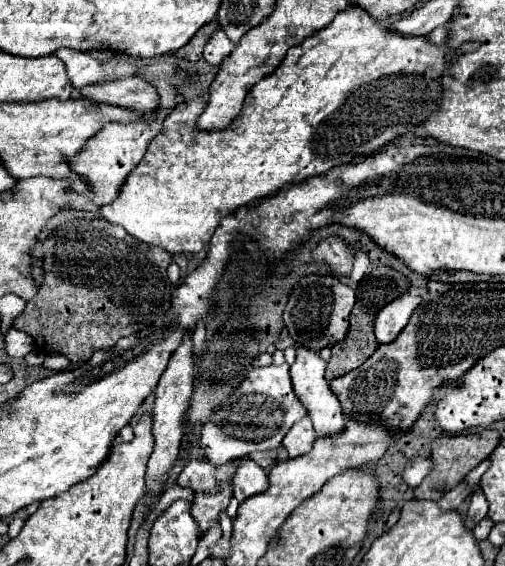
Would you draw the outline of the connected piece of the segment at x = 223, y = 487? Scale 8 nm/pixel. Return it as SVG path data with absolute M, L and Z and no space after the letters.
M189 461L177 477L177 485L191 487L197 499L191 504L191 514L201 531L207 531L219 523L219 511L229 505L231 485L229 477L233 473L231 463L215 469L209 461Z

